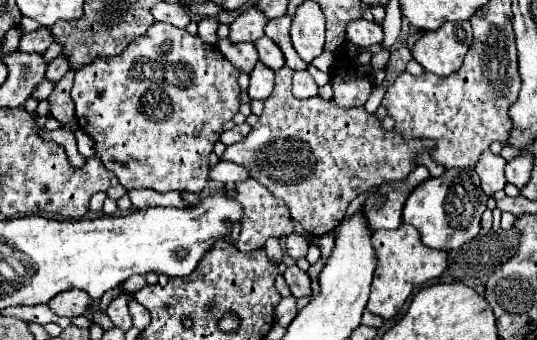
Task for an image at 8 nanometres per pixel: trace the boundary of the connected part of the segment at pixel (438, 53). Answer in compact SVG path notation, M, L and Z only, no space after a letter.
M448 21L436 31L424 31L424 35L412 47L412 57L424 67L424 71L446 77L460 69L470 43L470 21Z

